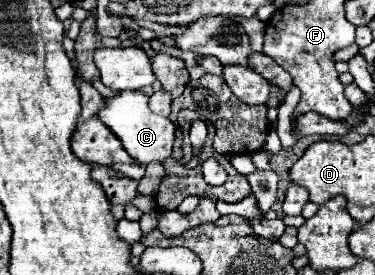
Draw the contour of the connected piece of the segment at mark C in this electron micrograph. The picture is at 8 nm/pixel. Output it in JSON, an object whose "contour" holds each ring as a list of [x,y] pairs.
{"contour":[[[120,91],[116,97],[106,99],[106,105],[98,111],[98,117],[106,127],[122,141],[128,155],[138,163],[152,163],[152,161],[164,161],[172,155],[172,143],[174,143],[174,123],[166,117],[160,117],[150,111],[148,107],[148,95],[142,91]]]}

